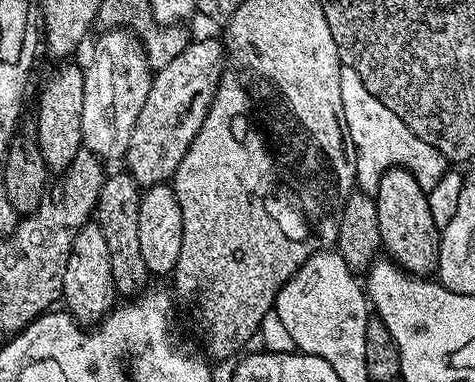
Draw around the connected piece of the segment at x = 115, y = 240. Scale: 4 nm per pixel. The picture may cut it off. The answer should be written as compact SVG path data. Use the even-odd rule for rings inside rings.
M110 171L101 181L95 209L95 223L103 230L107 242L107 258L111 258L111 278L116 295L136 298L150 285L151 273L143 262L143 249L139 246L139 201L142 189L133 181L128 171Z

